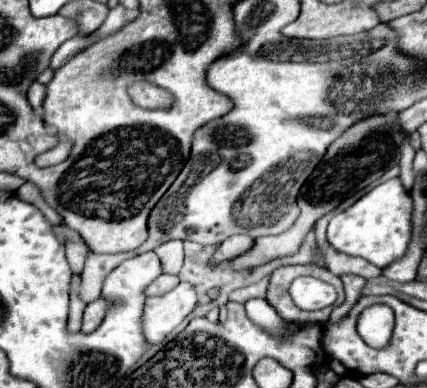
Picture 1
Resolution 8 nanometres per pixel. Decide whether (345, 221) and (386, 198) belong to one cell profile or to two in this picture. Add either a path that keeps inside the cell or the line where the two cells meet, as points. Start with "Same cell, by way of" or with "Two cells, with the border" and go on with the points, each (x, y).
Same cell, by way of (360, 231)

